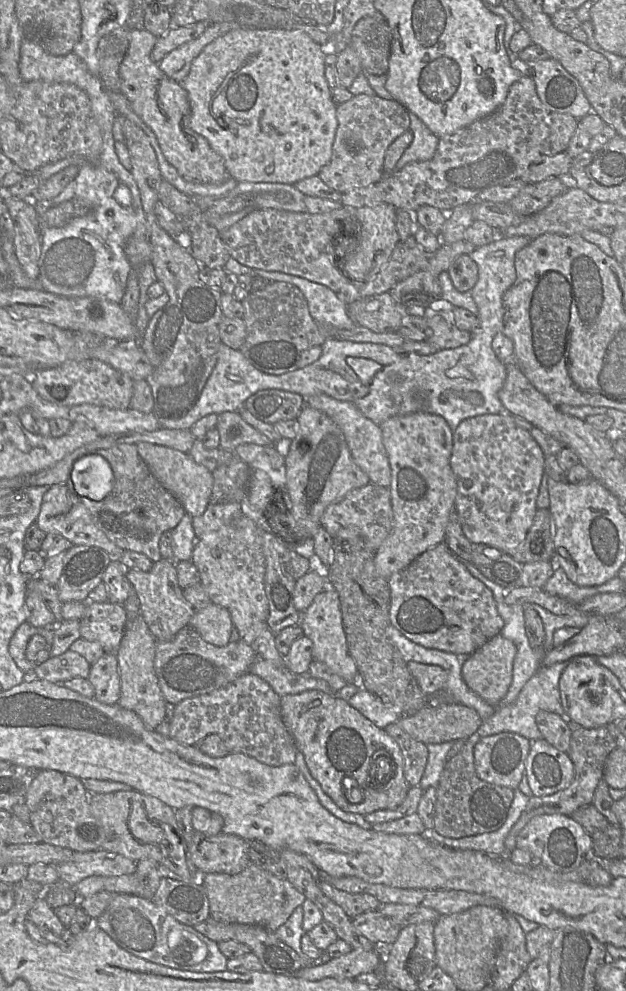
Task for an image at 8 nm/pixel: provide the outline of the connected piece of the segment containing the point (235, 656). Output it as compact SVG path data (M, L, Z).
M190 624L183 627L172 639L157 641L154 668L166 701L176 705L185 698L210 693L249 672L258 657L254 649L239 639L225 646L206 642Z

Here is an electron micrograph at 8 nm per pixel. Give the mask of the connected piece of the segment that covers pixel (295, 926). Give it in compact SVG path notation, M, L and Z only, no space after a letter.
M299 906L293 911L287 921L274 931L274 934L299 955L303 961L303 966L328 962L331 958L326 953L322 953L320 959L312 960L302 952L301 938L306 933L302 927L302 923L303 909Z

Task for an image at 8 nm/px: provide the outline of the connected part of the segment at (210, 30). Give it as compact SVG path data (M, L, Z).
M233 22L210 24L200 37L170 52L158 64L160 70L169 78L182 83L189 74L193 60L202 50L216 38L237 28L243 27Z

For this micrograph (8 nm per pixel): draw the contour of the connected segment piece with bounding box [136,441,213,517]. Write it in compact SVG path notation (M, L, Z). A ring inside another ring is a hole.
M141 441L136 443L136 448L154 477L181 503L187 514L194 517L204 513L210 503L213 485L212 472L196 463L188 453L170 447Z

